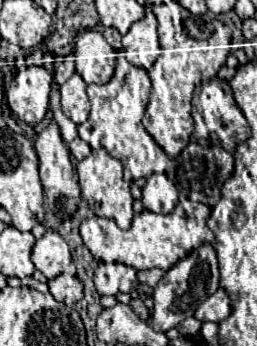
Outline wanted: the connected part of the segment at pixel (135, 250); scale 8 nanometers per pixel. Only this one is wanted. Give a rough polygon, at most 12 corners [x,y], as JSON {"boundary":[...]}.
{"boundary":[[209,207],[143,211],[121,231],[113,219],[81,223],[99,261],[169,271],[215,245]]}

